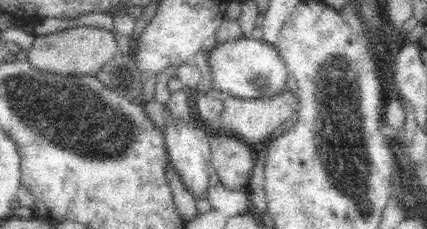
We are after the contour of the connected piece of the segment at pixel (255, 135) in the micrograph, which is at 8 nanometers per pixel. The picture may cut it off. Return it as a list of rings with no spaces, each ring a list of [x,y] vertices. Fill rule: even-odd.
[[[284,85],[278,93],[268,97],[254,97],[254,99],[242,99],[233,96],[224,96],[224,115],[216,122],[220,128],[234,132],[236,137],[242,136],[248,143],[259,147],[274,129],[283,127],[292,117],[297,115],[301,100],[299,95],[294,93],[290,87]]]

